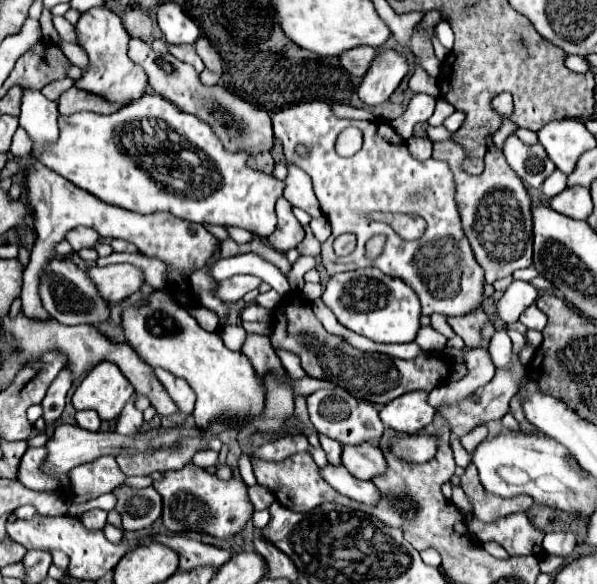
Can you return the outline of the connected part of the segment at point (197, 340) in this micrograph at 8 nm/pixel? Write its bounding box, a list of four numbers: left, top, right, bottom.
[123,291,265,433]

